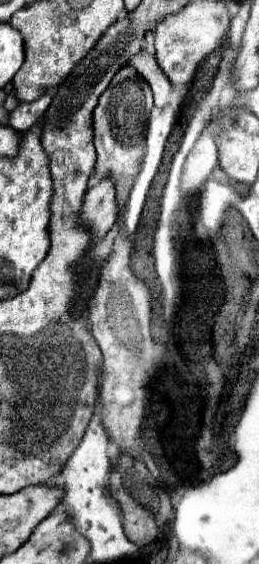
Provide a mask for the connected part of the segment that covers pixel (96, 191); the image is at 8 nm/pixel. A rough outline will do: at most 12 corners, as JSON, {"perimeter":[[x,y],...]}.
{"perimeter":[[103,178],[85,194],[81,216],[95,240],[117,220],[117,190]]}

